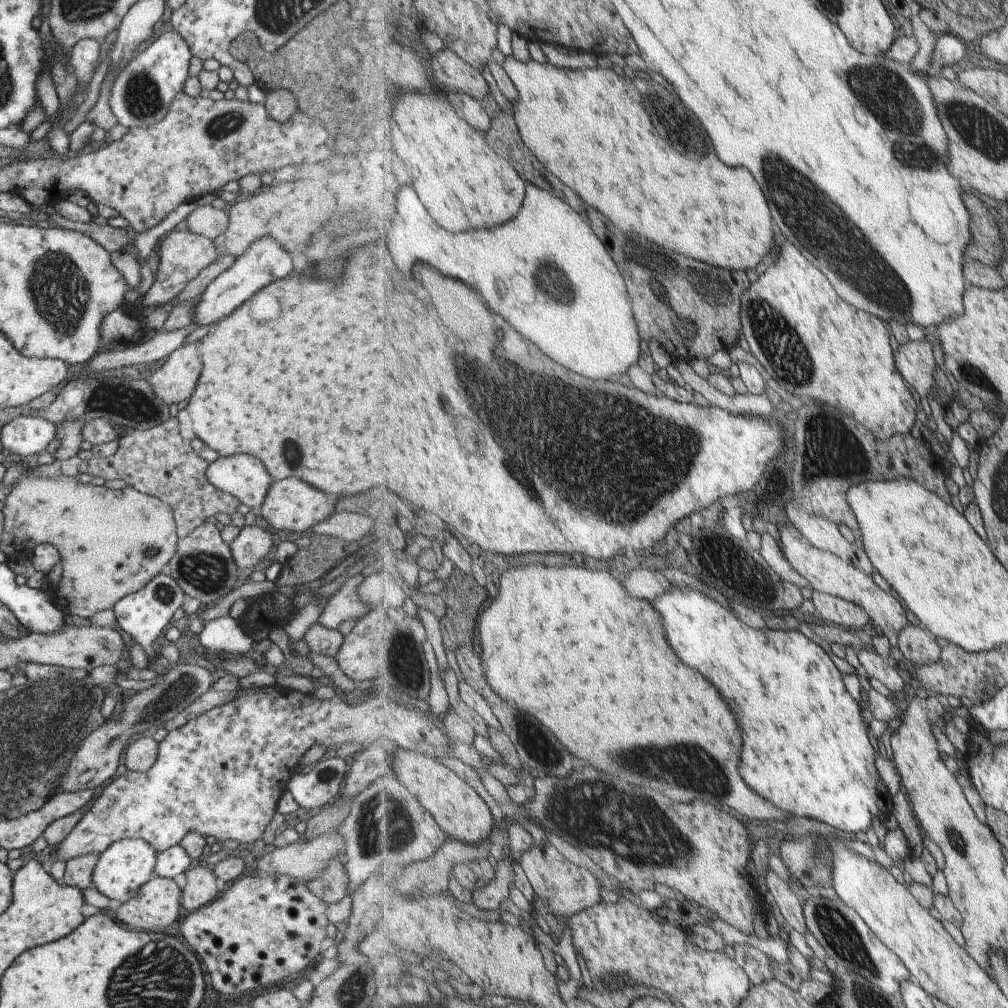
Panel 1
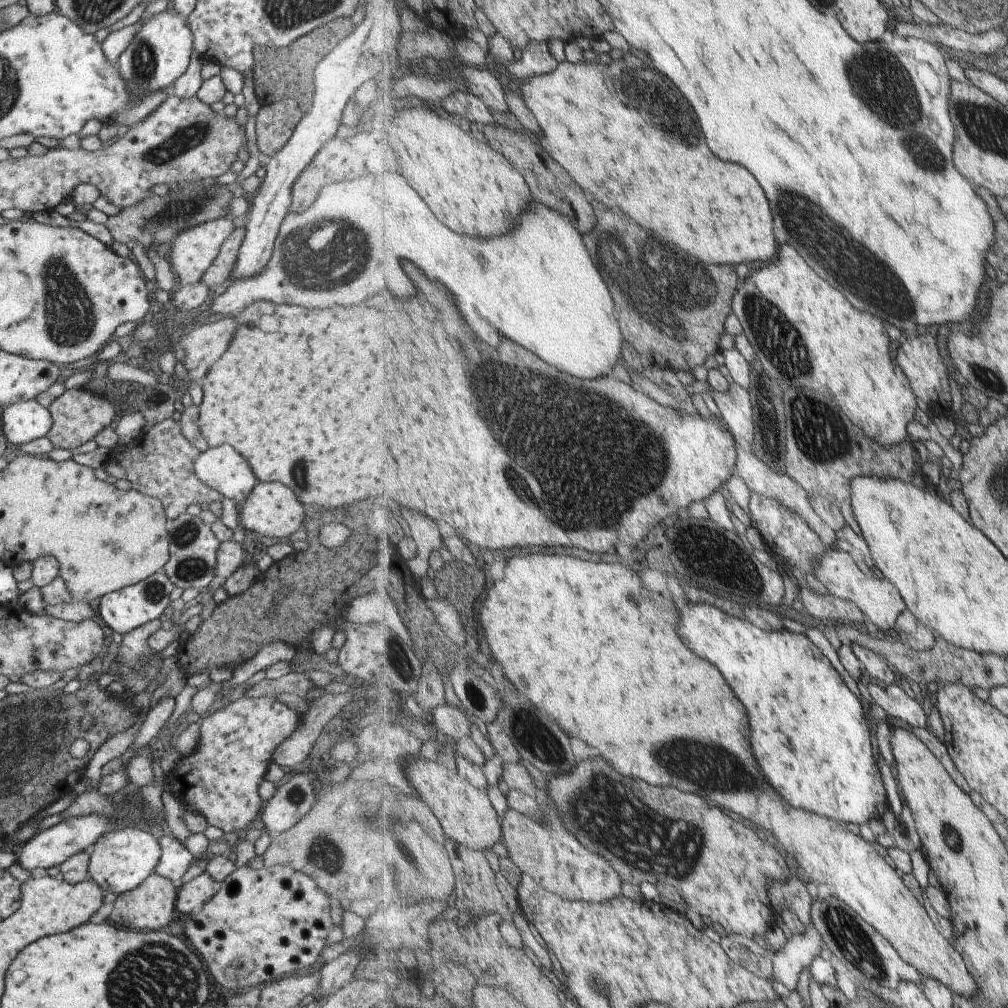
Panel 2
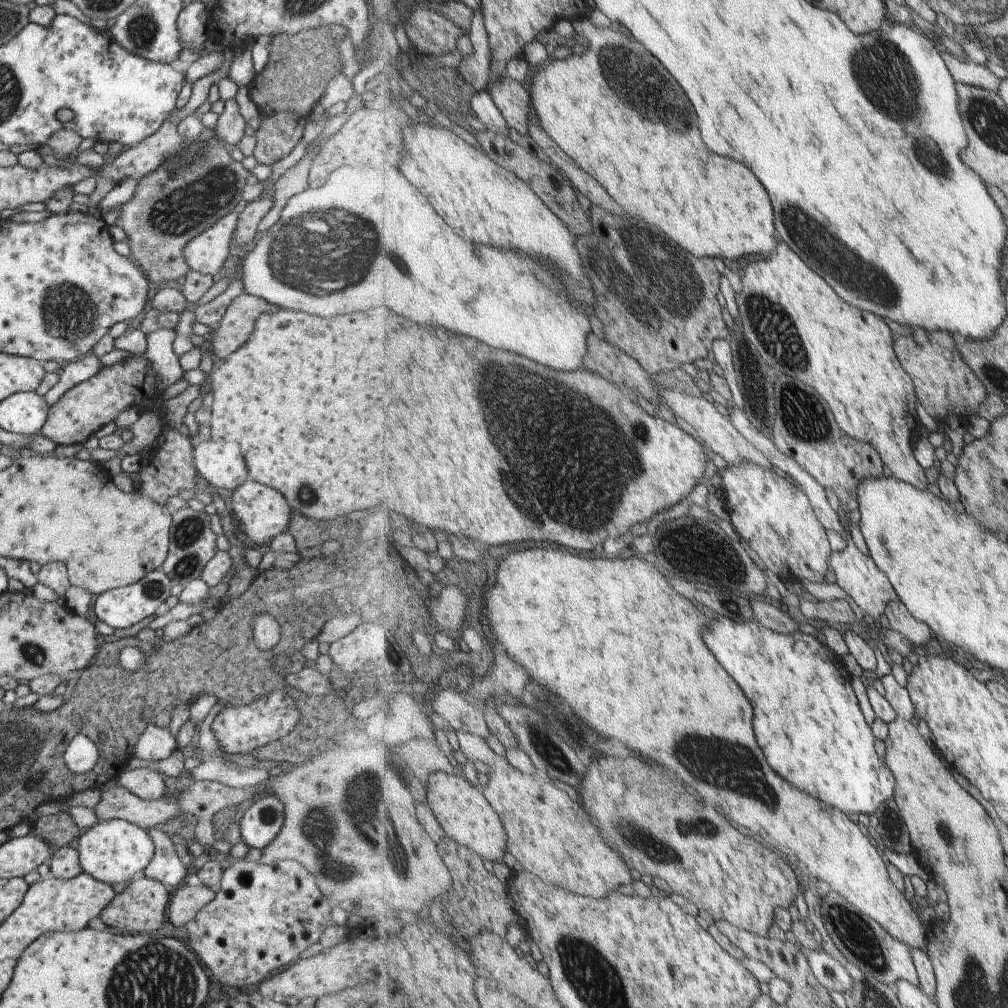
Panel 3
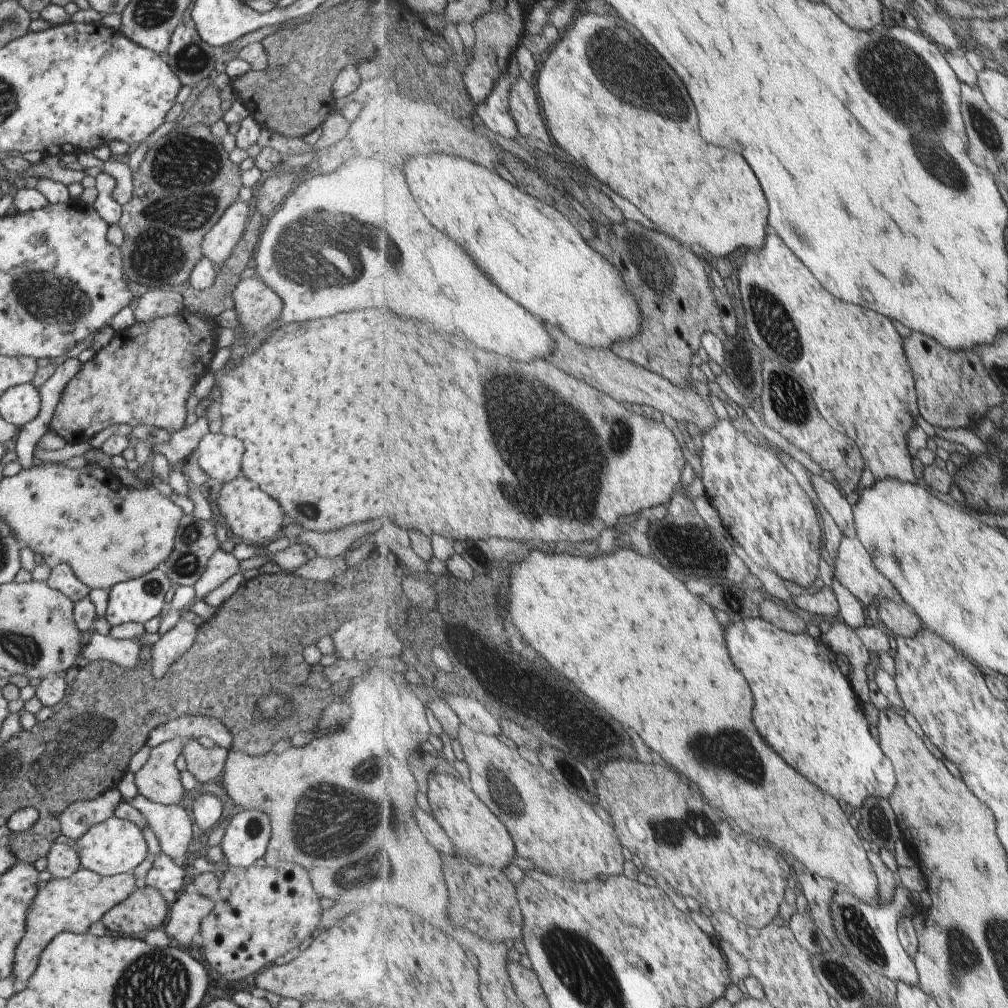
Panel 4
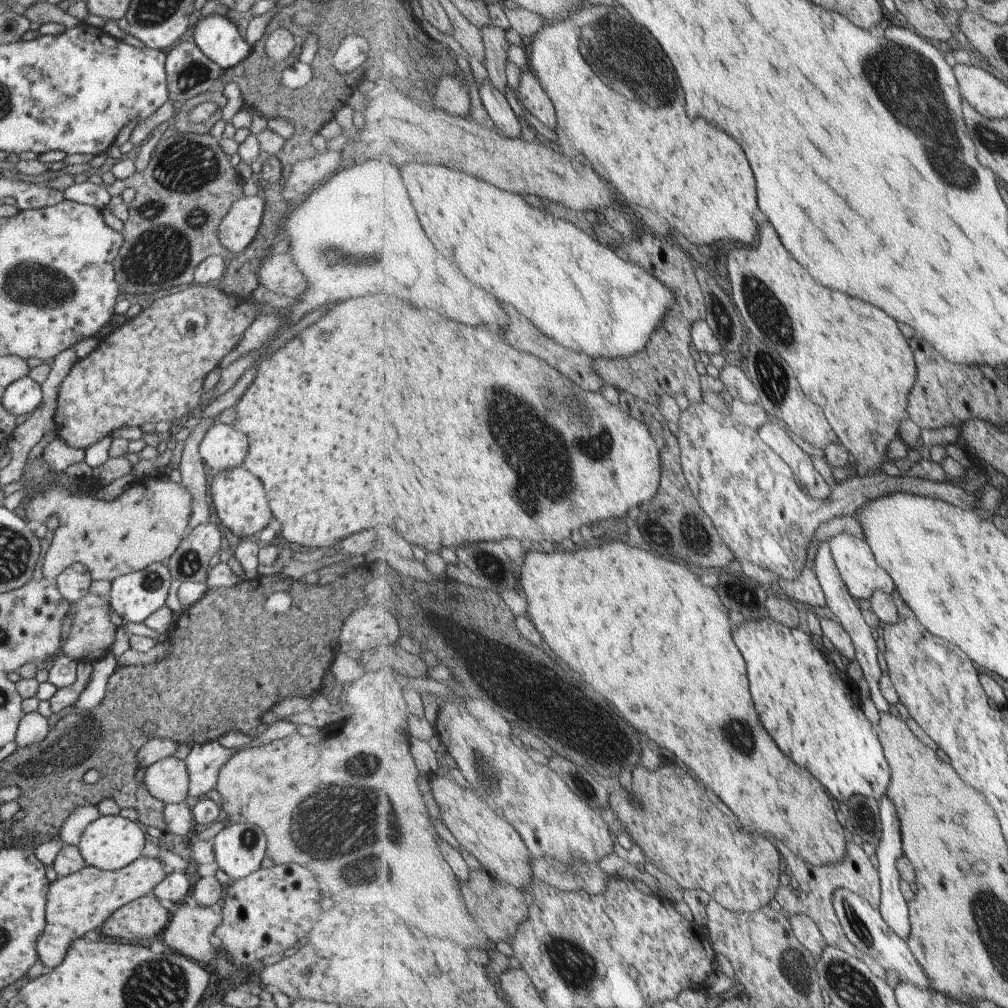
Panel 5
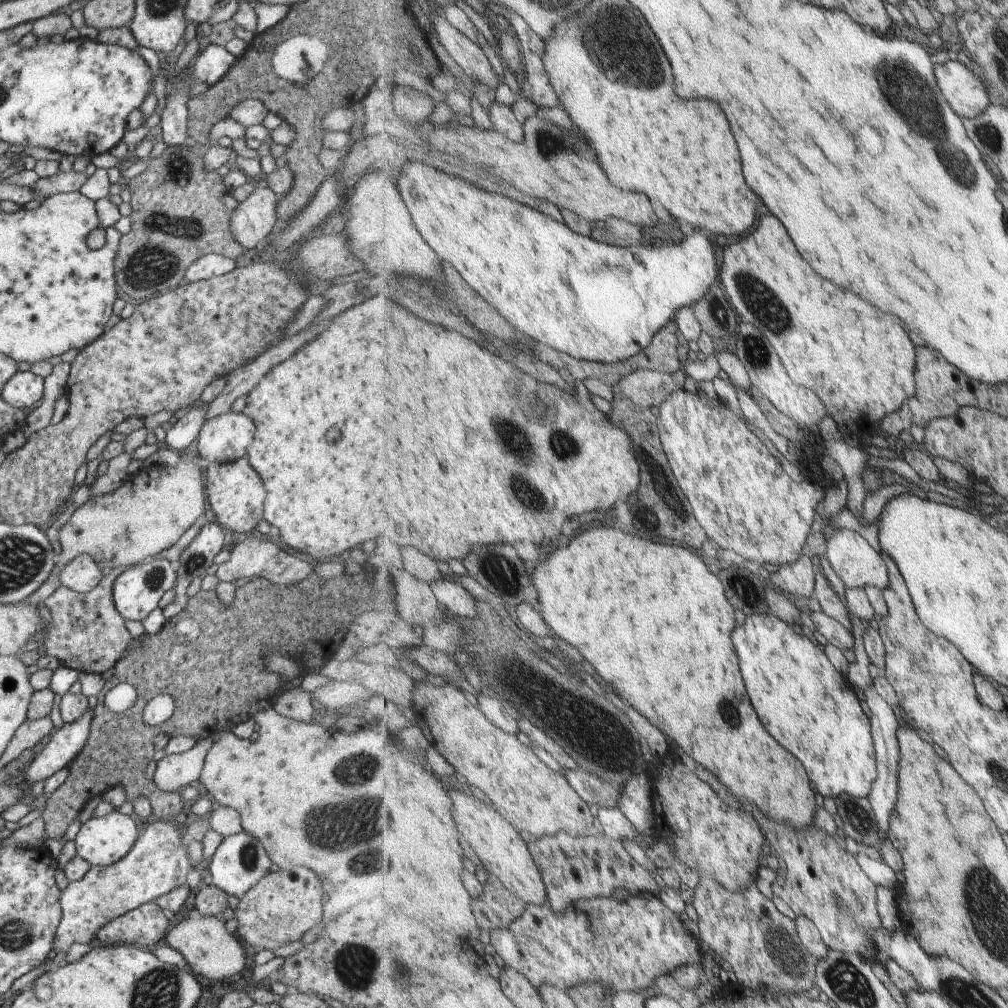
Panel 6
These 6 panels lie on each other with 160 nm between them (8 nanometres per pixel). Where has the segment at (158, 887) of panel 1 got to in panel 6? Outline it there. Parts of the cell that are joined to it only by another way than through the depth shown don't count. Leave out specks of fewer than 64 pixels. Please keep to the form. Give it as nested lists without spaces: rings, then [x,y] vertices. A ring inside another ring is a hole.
[[[149,902],[107,922],[97,930],[94,937],[103,946],[132,944],[137,940],[156,944],[164,938],[168,920],[169,915],[159,909],[154,902]]]

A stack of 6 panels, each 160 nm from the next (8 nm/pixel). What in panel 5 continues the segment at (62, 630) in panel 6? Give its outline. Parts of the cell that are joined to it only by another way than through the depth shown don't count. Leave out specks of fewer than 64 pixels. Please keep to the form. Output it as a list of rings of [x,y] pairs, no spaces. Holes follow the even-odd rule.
[[[85,594],[79,600],[69,601],[67,606],[67,616],[71,616],[70,630],[65,640],[62,640],[61,651],[63,656],[75,659],[77,662],[93,662],[99,660],[101,656],[105,656],[110,651],[114,640],[115,626],[110,621],[108,612],[108,600],[99,598],[95,594]]]

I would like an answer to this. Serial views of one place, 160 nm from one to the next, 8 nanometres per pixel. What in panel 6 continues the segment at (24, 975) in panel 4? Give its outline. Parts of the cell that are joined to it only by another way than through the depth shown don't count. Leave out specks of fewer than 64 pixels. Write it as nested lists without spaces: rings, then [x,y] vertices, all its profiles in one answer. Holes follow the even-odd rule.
[[[152,817],[141,824],[139,836],[131,849],[117,863],[90,867],[83,878],[69,882],[59,898],[61,920],[53,938],[52,949],[55,953],[69,950],[71,944],[88,944],[97,930],[107,922],[185,885],[187,874],[198,867],[191,864],[187,855],[186,838],[186,835],[185,838],[179,838],[171,818]]]

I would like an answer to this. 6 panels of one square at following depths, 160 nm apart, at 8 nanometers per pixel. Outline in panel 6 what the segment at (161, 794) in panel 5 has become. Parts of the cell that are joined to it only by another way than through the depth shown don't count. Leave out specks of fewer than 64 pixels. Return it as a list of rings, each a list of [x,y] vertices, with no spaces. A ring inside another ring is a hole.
[[[211,737],[199,739],[197,744],[180,754],[164,755],[156,763],[153,784],[160,791],[179,792],[191,782],[197,781],[204,766],[204,757],[212,746]]]

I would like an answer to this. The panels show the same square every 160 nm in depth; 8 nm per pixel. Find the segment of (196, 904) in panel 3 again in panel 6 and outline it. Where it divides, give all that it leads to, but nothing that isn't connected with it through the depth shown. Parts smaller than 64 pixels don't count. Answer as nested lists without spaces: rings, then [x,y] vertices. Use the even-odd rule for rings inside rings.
[[[190,913],[189,916],[182,915],[181,922],[169,928],[164,939],[170,948],[183,956],[183,962],[187,962],[190,974],[198,974],[199,977],[206,978],[207,982],[238,974],[244,968],[245,958],[241,940],[235,933],[229,934],[223,921],[213,916],[197,916],[194,913]]]

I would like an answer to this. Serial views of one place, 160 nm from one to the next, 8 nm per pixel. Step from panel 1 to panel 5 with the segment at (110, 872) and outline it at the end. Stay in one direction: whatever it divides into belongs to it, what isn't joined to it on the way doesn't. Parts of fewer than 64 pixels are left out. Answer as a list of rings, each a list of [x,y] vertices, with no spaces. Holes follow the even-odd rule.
[[[99,816],[85,826],[76,848],[84,865],[93,866],[98,870],[120,870],[131,864],[135,858],[139,858],[144,845],[150,840],[145,835],[144,828],[136,821],[131,822],[121,816]]]

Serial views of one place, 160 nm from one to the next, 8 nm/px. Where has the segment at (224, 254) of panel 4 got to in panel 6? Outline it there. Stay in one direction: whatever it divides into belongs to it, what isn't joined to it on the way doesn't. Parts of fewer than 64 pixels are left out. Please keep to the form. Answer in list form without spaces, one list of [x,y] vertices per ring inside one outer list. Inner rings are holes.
[[[262,182],[231,212],[229,231],[244,250],[263,243],[277,224],[278,197]]]

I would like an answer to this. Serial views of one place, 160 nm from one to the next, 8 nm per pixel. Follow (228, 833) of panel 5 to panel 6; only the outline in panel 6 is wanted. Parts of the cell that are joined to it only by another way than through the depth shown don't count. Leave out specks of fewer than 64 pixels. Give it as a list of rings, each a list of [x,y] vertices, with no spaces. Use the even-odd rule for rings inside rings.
[[[241,831],[223,837],[212,857],[206,861],[204,866],[209,871],[213,881],[212,884],[216,888],[223,890],[227,896],[233,896],[241,900],[243,894],[247,894],[247,890],[251,890],[253,884],[269,874],[271,864],[260,842],[251,834],[245,834],[245,831]]]

